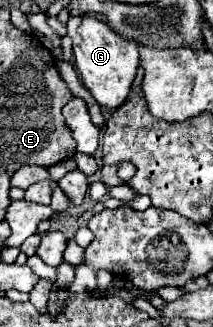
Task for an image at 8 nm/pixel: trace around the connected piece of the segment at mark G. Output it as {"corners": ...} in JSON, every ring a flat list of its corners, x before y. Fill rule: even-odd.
{"corners":[[92,16,70,18,66,26,68,26,68,36,72,38,74,66,82,78,82,84,90,90,96,102,106,110,120,108,130,94,136,70,138,70,140,42,136,38,128,40,116,34,112,28,108,28,106,22,96,20]]}

